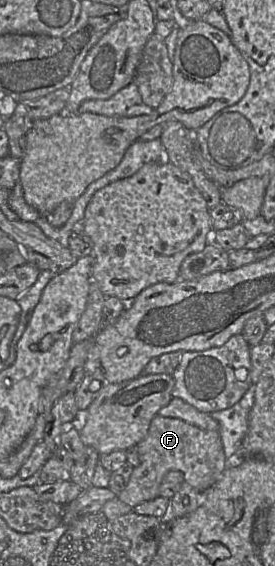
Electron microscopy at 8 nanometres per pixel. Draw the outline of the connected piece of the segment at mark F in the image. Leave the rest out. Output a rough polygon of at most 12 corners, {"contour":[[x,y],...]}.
{"contour":[[156,415],[117,497],[159,496],[169,471],[199,492],[228,467],[218,431]]}

